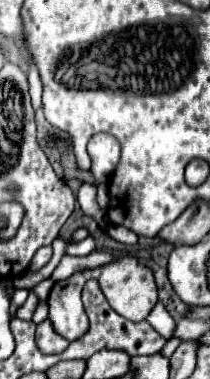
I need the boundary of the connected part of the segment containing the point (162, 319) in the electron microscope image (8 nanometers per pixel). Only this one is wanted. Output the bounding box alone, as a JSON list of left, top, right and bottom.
[146,302,174,338]

